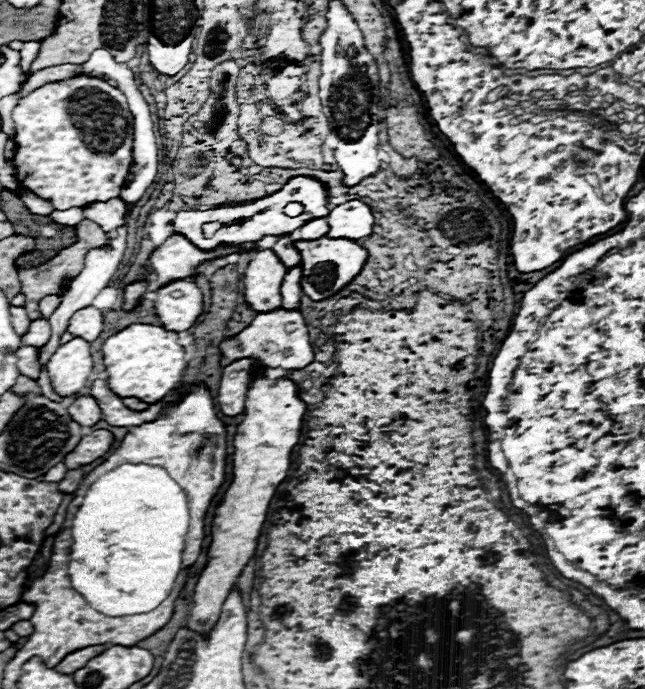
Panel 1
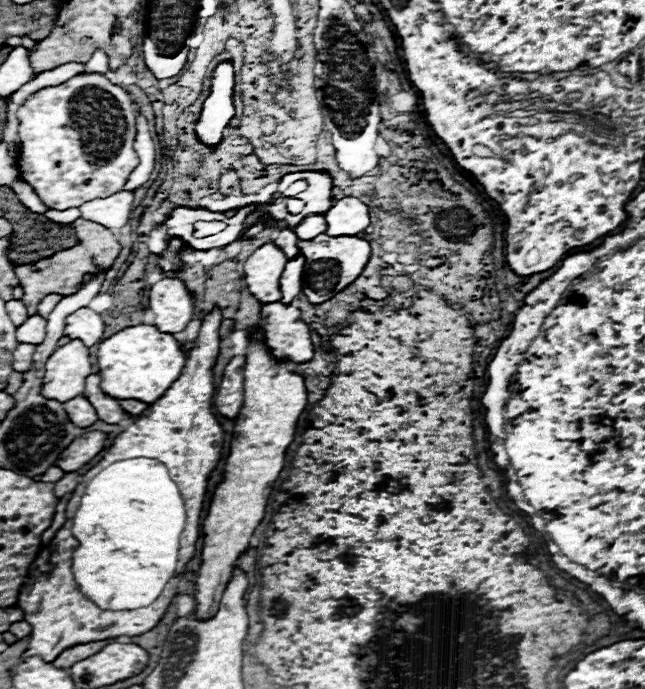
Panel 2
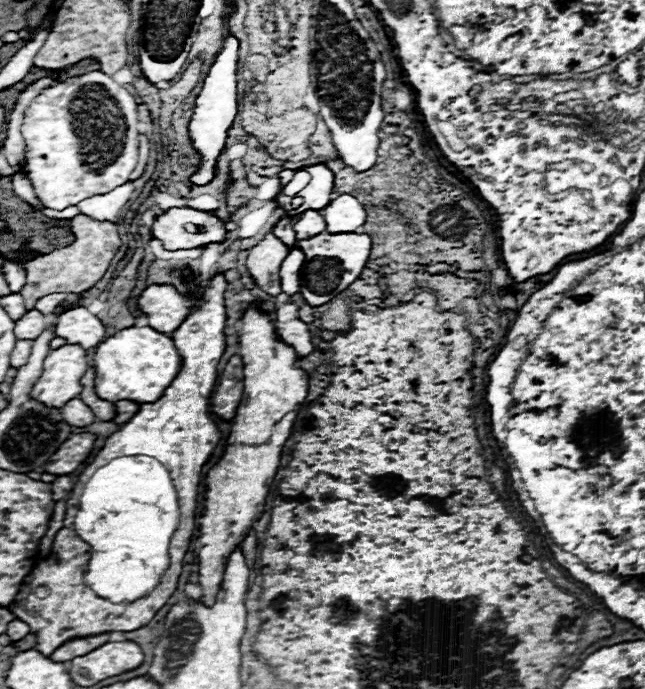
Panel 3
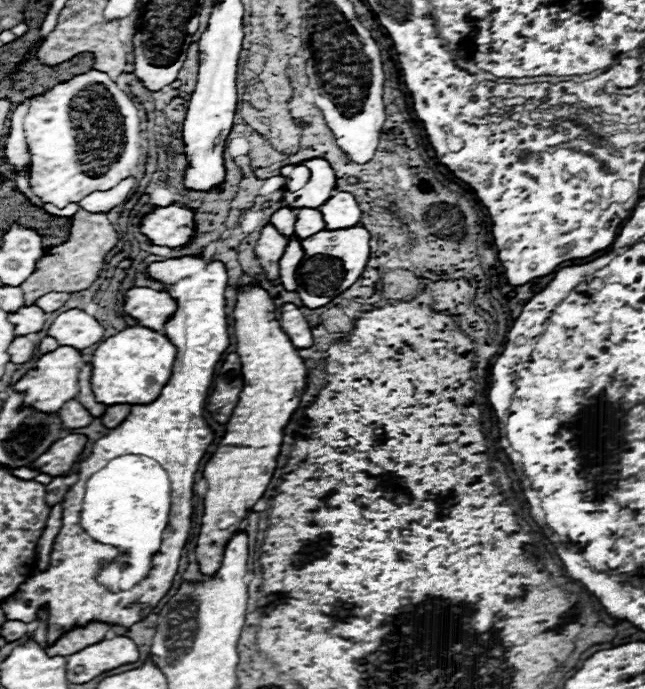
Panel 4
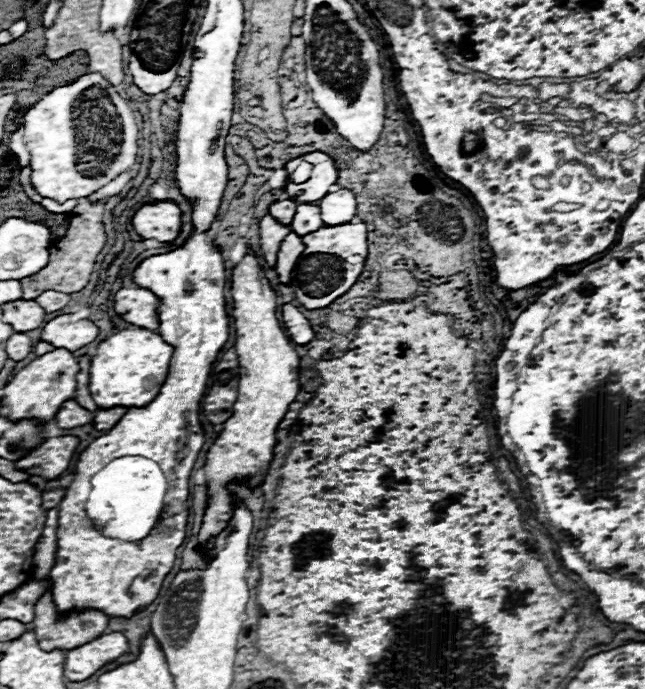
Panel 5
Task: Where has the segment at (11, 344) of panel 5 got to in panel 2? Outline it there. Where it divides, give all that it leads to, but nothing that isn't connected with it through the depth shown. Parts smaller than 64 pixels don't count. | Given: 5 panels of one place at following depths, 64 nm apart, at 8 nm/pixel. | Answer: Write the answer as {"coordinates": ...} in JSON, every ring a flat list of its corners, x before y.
{"coordinates":[[18,344,16,352,14,352,14,362,12,368,16,372,28,372,32,368,32,356,34,356,36,346,32,344]]}

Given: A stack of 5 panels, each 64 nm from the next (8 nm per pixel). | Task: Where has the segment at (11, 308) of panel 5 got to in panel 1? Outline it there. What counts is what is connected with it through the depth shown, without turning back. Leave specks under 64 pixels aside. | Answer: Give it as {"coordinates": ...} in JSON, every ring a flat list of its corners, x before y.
{"coordinates":[[34,320,34,322,30,324,28,334,22,338,22,344,40,348,40,346,44,346,48,340,50,340,50,324,48,324,48,320]]}

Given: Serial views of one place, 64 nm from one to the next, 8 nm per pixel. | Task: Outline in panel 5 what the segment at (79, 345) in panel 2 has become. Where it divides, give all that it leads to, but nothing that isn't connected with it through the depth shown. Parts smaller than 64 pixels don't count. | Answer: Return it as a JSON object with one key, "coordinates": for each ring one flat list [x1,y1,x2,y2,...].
{"coordinates":[[56,348,44,356,38,356,32,360,26,368,22,368,12,382,8,382,2,392,2,406,6,406,6,412,12,416,12,420,22,420,22,418,40,418,40,420,52,420,60,406,66,400,74,398,76,392,76,374,78,374,78,358,66,350,66,348]]}

